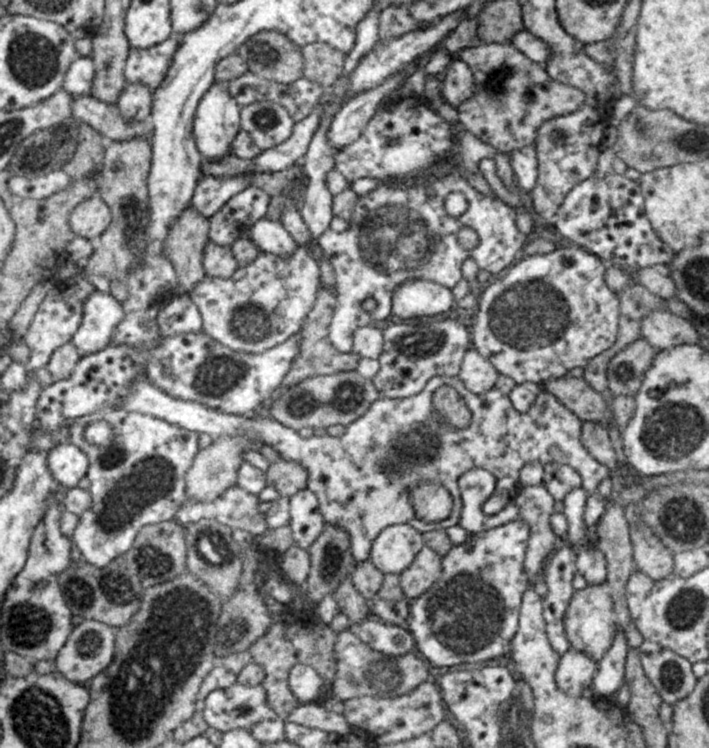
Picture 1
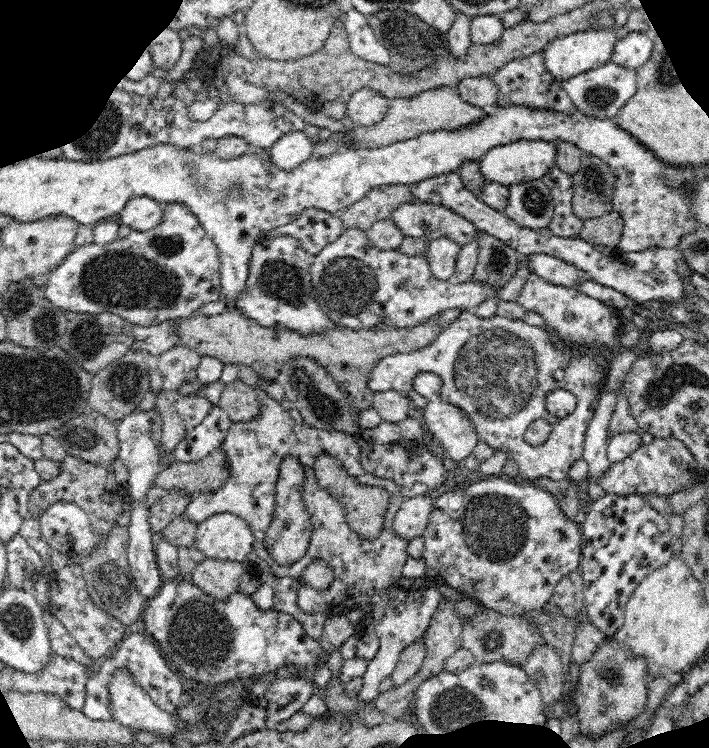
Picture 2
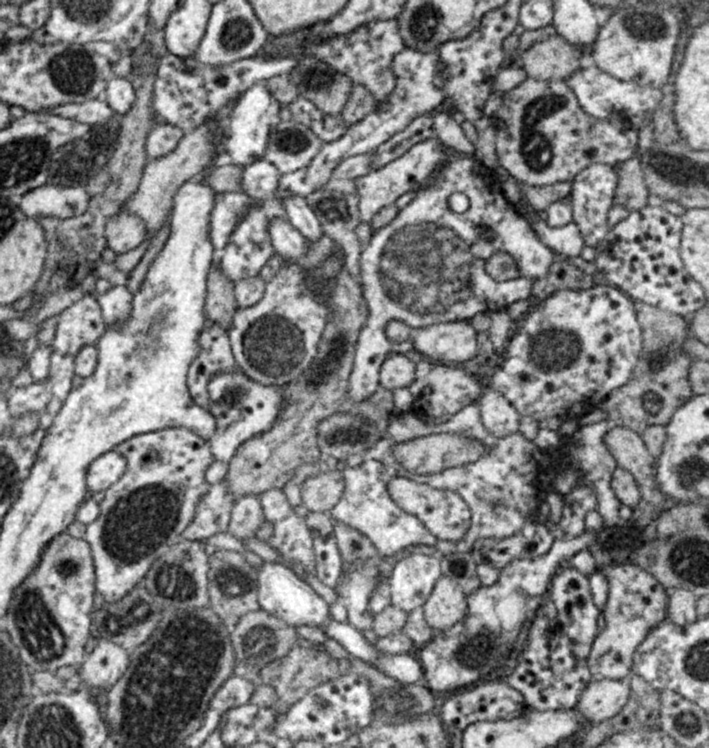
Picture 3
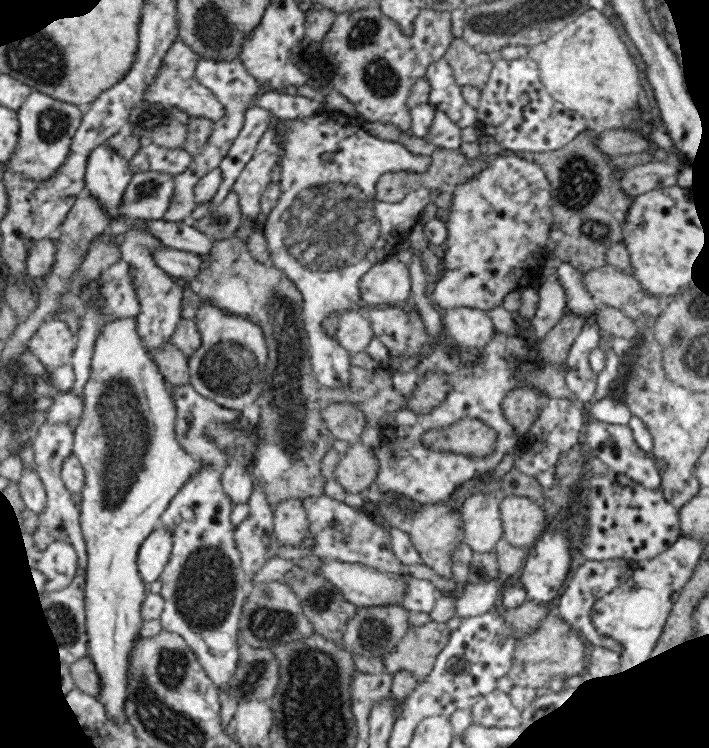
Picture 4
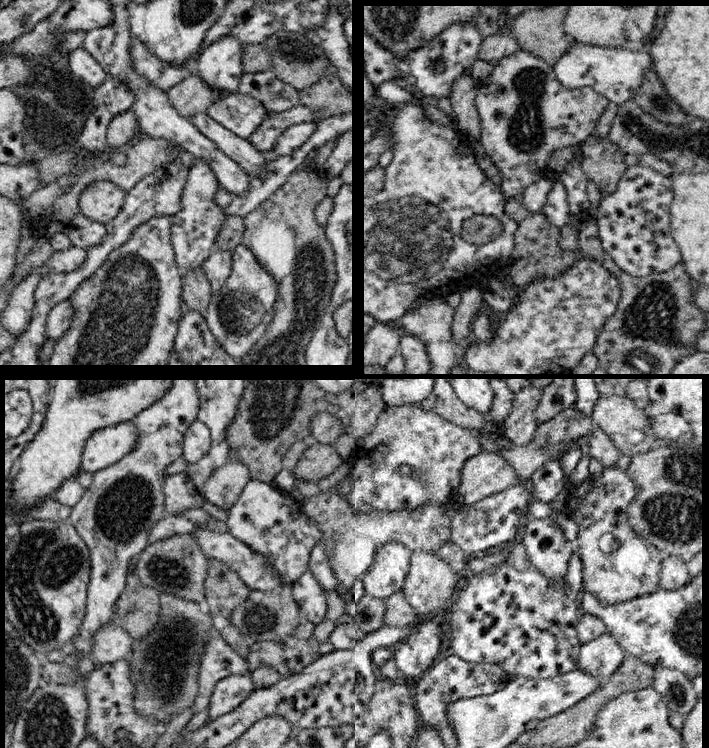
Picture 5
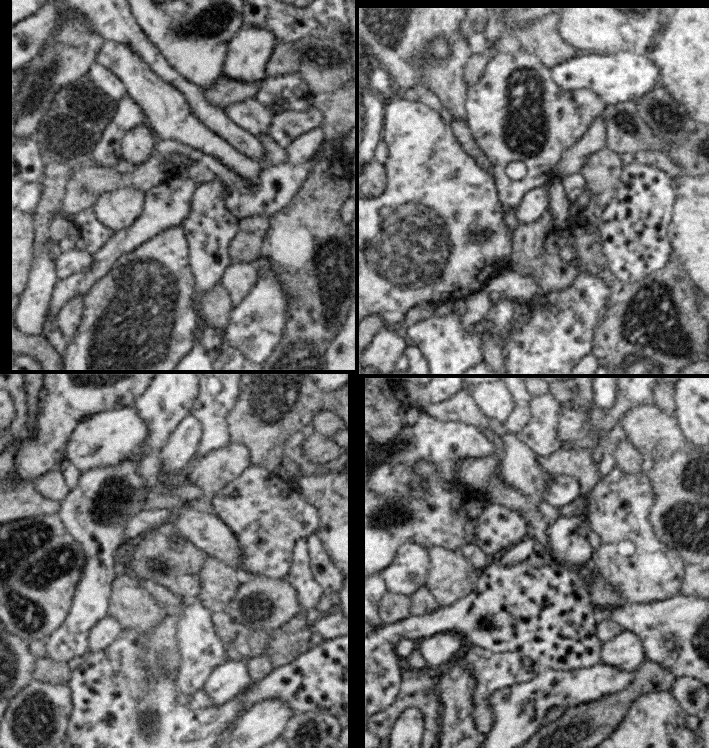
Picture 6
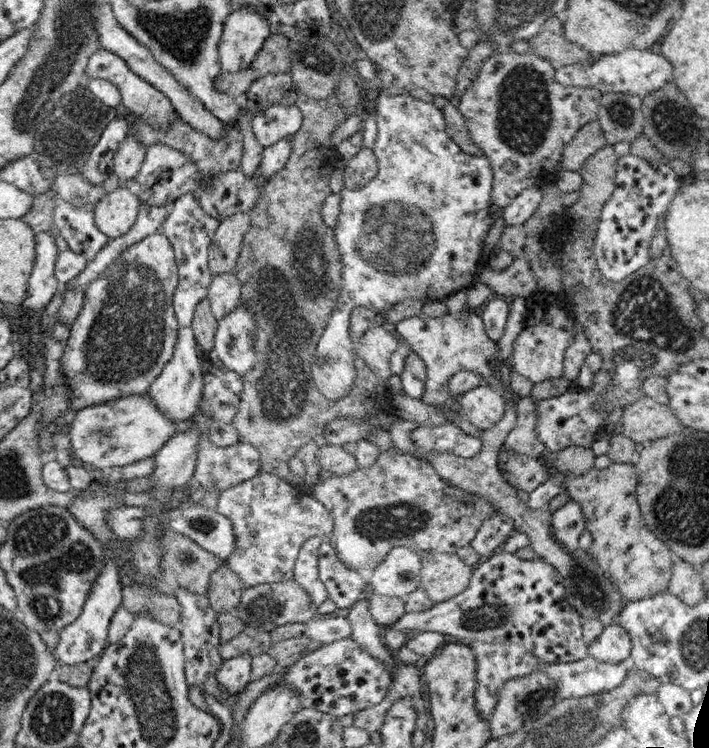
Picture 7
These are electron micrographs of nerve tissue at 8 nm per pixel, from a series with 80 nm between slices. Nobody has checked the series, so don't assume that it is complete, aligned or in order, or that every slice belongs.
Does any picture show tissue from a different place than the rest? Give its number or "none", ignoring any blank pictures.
none

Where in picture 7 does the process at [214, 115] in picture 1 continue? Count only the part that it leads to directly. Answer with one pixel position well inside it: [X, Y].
[246, 31]

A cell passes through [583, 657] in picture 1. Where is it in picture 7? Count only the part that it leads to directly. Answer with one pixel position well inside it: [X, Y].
[614, 646]

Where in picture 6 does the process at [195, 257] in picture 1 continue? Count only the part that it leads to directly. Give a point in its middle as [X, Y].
[216, 305]

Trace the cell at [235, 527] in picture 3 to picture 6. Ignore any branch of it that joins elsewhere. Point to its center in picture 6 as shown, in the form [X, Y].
[211, 472]

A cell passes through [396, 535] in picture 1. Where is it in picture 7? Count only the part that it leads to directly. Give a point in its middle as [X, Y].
[396, 576]

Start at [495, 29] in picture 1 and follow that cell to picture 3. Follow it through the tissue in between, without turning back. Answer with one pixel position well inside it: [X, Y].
[553, 59]

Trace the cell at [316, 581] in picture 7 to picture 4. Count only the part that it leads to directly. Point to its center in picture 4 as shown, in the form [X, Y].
[421, 594]

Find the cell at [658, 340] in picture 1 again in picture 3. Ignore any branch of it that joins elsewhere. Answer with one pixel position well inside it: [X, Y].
[706, 379]

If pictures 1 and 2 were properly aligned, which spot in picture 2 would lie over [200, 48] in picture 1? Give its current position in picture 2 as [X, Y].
[567, 116]

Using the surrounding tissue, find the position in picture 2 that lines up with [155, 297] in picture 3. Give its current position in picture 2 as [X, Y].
[329, 165]

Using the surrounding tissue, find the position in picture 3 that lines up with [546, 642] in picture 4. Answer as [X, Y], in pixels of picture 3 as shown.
[414, 728]

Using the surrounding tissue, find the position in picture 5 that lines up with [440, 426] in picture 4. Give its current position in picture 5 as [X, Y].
[396, 457]

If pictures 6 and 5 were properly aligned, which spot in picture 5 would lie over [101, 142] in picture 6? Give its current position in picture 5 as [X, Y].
[87, 133]

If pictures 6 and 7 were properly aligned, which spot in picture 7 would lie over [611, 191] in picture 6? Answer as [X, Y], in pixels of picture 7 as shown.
[605, 190]

